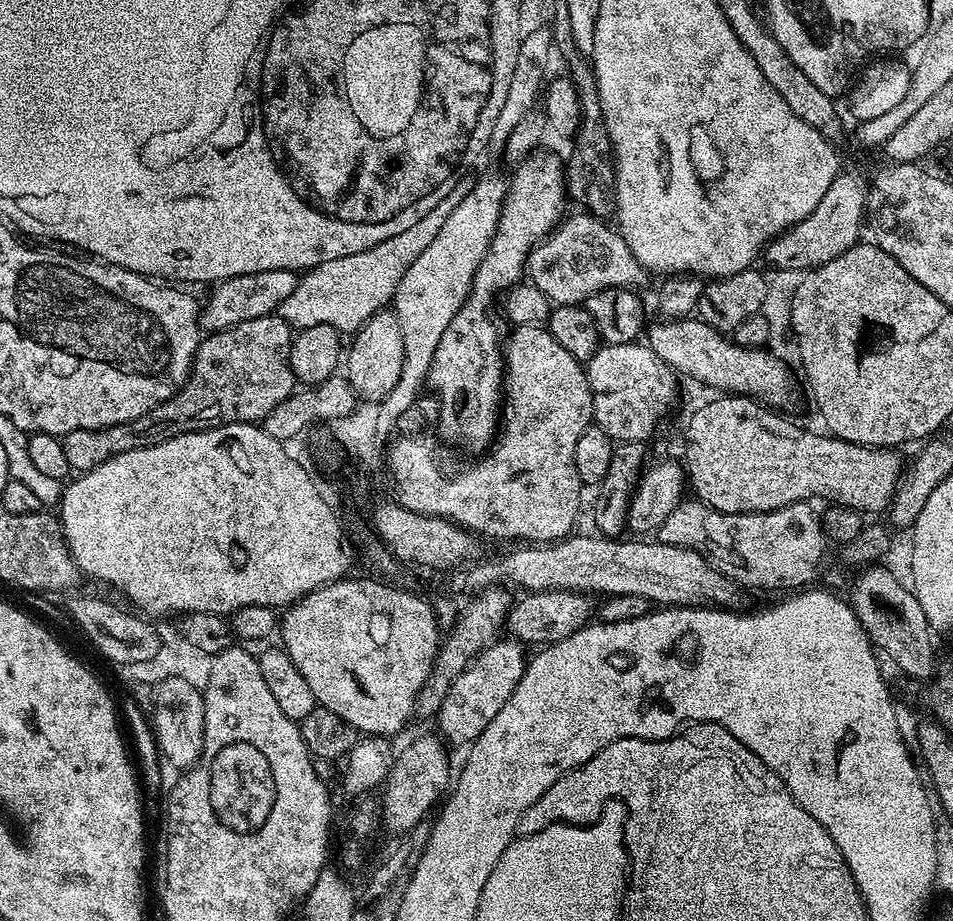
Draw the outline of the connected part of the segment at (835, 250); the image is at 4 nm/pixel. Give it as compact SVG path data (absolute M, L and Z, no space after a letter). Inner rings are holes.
M841 171L814 211L768 245L766 257L772 263L771 267L805 270L820 268L853 248L861 239L860 227L866 224L869 187L869 181L863 180L858 173Z

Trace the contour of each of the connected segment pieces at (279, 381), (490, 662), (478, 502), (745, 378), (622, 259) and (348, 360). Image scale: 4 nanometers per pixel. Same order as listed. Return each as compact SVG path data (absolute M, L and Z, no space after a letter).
M278 314L254 318L250 322L242 322L237 328L227 328L205 335L196 351L188 381L166 402L162 402L137 420L98 430L74 430L62 437L69 469L73 473L83 474L91 468L102 466L102 462L118 454L126 454L126 450L154 446L184 432L200 432L203 428L217 428L223 424L263 422L280 402L297 391L298 381L290 366L293 335L292 325L287 324Z
M500 638L488 645L479 656L475 657L464 669L464 673L450 686L439 712L434 717L439 735L449 745L471 745L473 740L494 722L494 714L506 706L510 694L522 682L526 663L525 645L515 638Z
M521 324L513 327L503 349L502 427L490 451L476 458L476 468L464 472L464 476L456 480L456 519L453 521L485 541L562 540L575 529L572 527L580 512L582 485L574 466L574 449L578 447L578 438L594 424L588 373L585 365L576 360L570 350L565 350L544 326Z
M667 318L657 319L657 324L649 323L646 328L646 343L649 348L654 350L654 354L658 354L658 358L662 358L662 362L666 362L672 367L673 372L679 374L681 377L689 376L692 380L697 380L700 384L709 384L712 388L720 388L721 393L724 394L735 394L737 396L751 396L753 400L759 400L761 404L773 409L773 410L784 410L784 407L792 400L792 395L796 392L796 384L792 381L792 372L779 360L776 356L771 356L771 351L763 348L743 348L738 346L731 338L725 333L717 332L715 328L711 328L710 325L699 318L685 318L683 320L669 320Z
M581 212L576 216L569 215L553 229L551 235L545 237L533 248L528 256L526 272L529 281L536 288L542 290L551 303L555 305L581 305L590 297L598 293L599 290L610 288L631 288L640 290L648 279L650 279L647 269L644 269L634 254L630 251L630 246L620 236L617 229L612 229L599 217Z
M380 309L370 319L368 319L363 327L353 335L353 340L350 350L346 352L344 358L344 374L354 389L357 399L363 403L380 402L386 395L390 394L400 378L402 372L402 364L404 362L404 342L402 340L401 328L399 320L397 320L394 312L391 309Z

